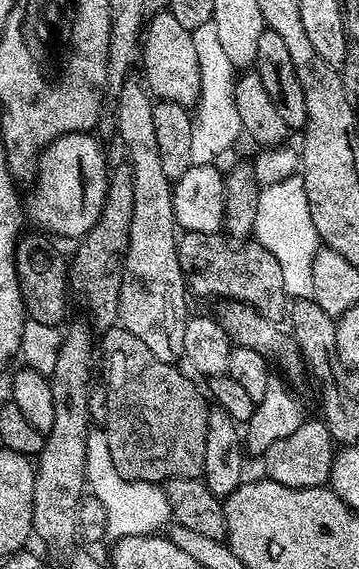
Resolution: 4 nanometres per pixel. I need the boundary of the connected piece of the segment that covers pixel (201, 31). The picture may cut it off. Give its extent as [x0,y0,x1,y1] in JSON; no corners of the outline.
[191,21,243,166]

